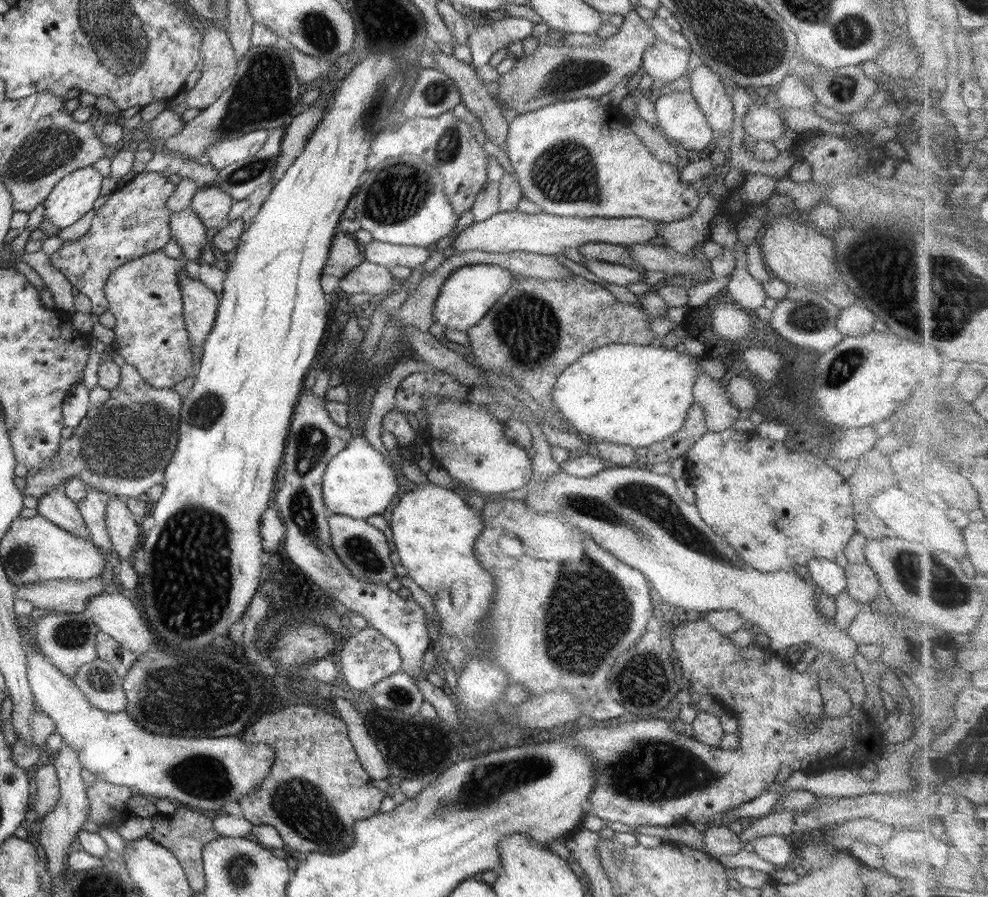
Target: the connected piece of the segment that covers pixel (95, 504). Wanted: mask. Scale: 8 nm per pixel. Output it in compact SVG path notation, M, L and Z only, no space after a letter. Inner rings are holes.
M86 490L86 498L78 506L80 516L87 528L90 542L105 551L111 551L111 542L106 530L104 511L109 495L99 490Z

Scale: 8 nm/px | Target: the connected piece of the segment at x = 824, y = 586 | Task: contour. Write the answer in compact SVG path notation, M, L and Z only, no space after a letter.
M817 558L806 563L808 577L817 593L827 596L837 596L846 588L844 569L837 566L834 561Z

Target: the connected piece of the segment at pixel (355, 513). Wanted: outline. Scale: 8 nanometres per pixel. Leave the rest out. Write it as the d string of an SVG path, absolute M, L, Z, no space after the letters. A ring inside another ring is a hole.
M353 437L327 462L321 478L323 505L327 513L365 520L376 514L387 514L398 492L395 470L365 437Z

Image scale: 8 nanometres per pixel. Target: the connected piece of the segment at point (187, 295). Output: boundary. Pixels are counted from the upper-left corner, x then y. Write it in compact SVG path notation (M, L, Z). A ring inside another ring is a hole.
M181 269L177 273L182 299L182 317L189 345L202 345L215 322L219 297L205 287L199 279L192 278Z

